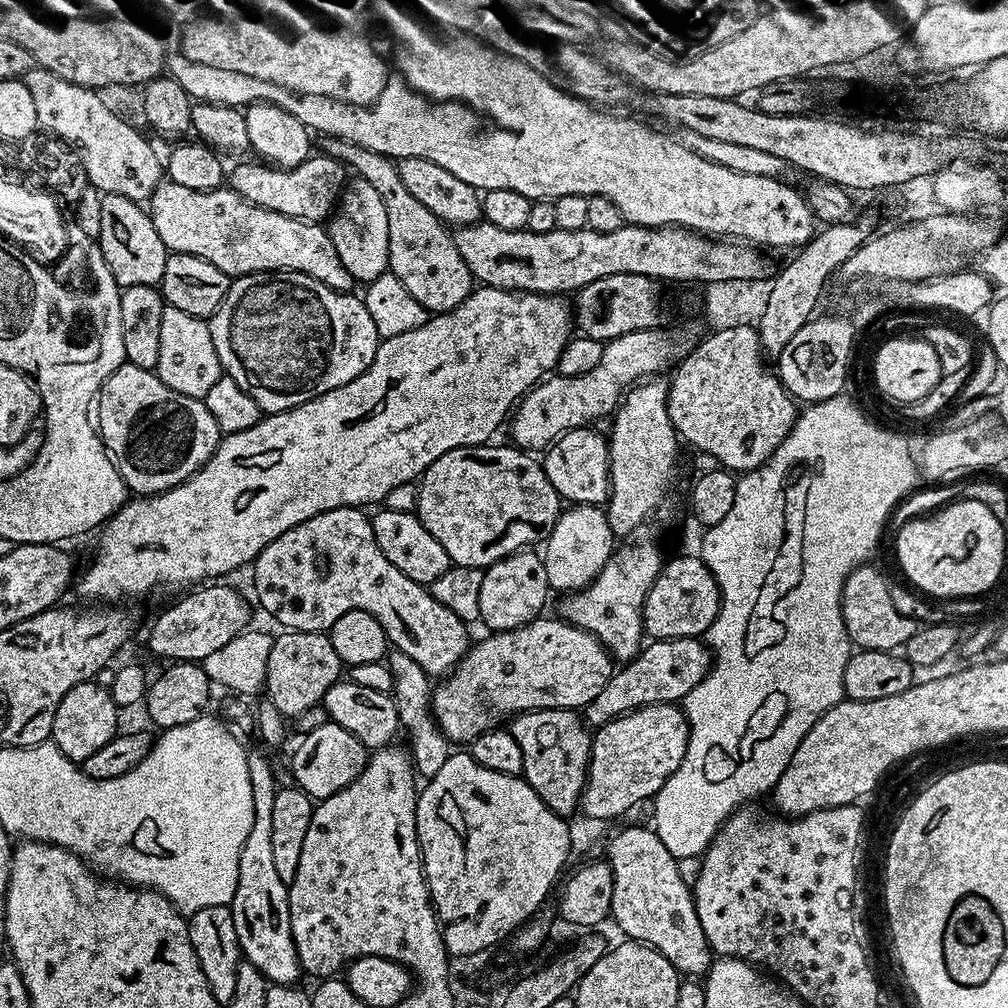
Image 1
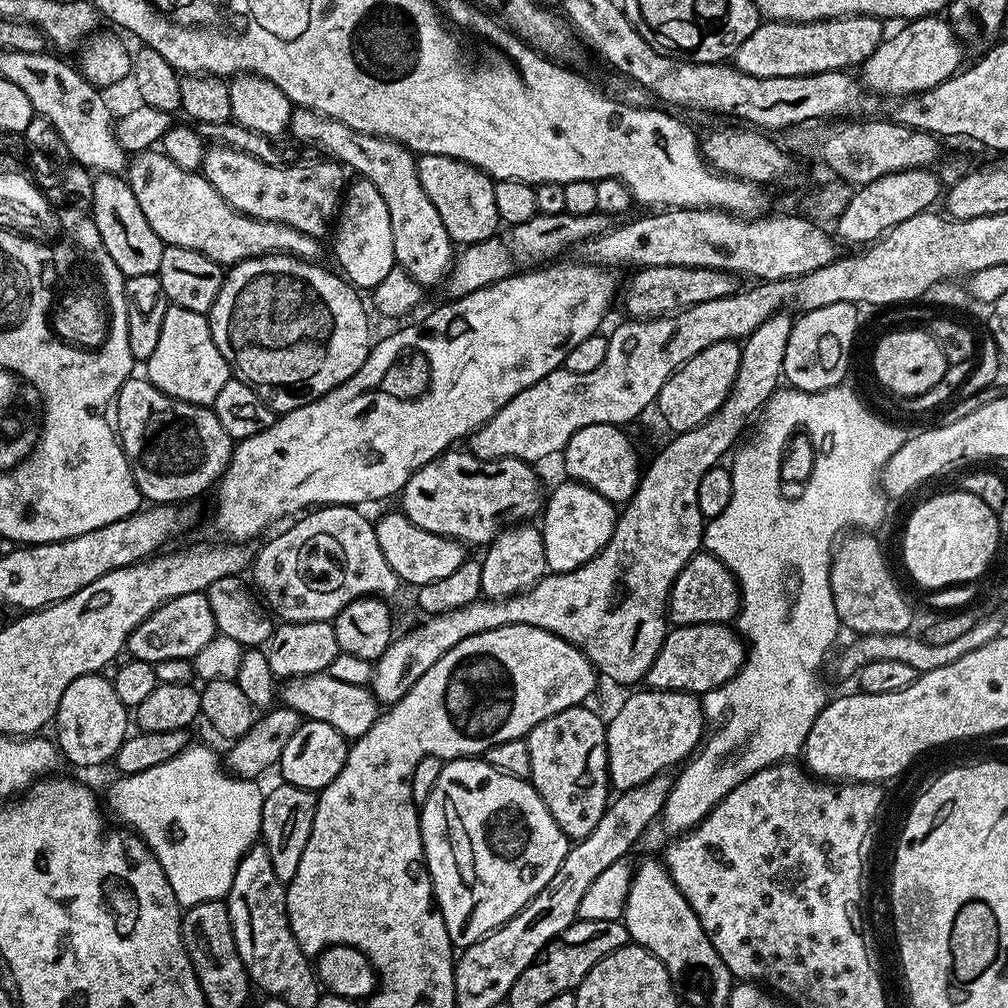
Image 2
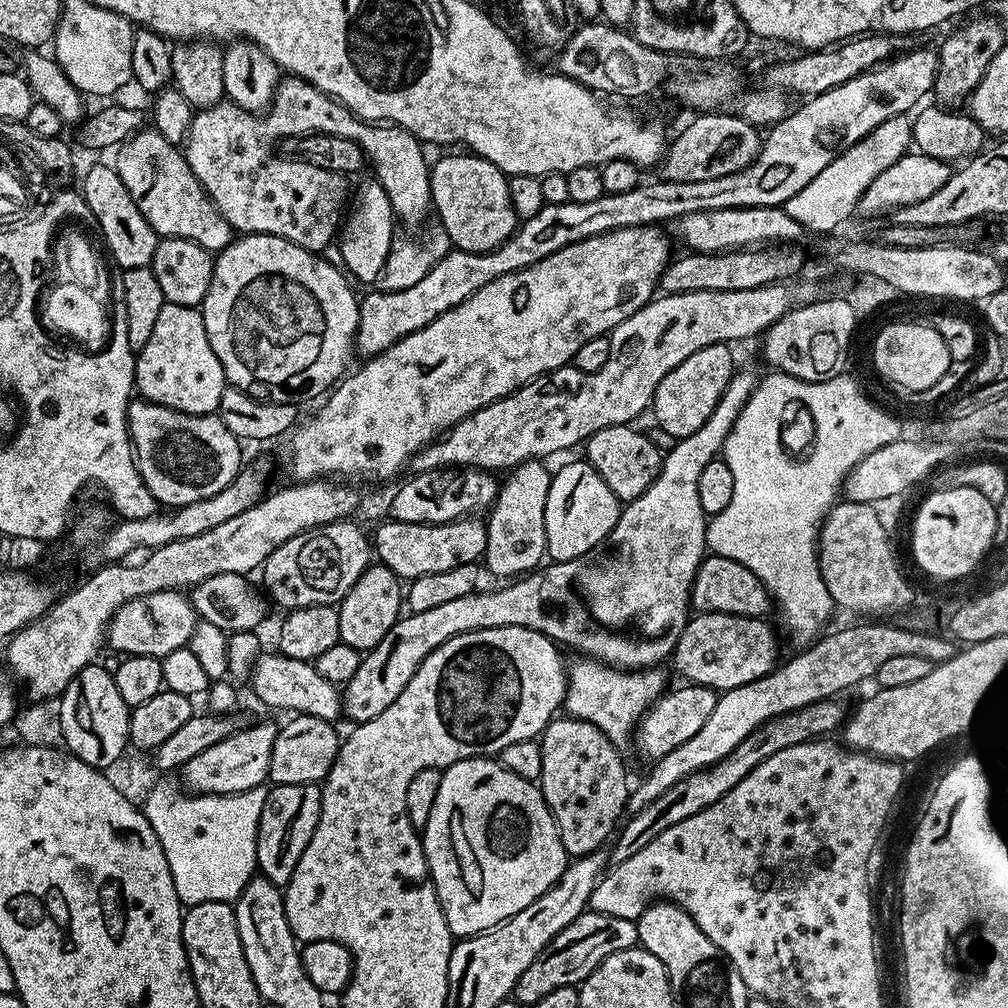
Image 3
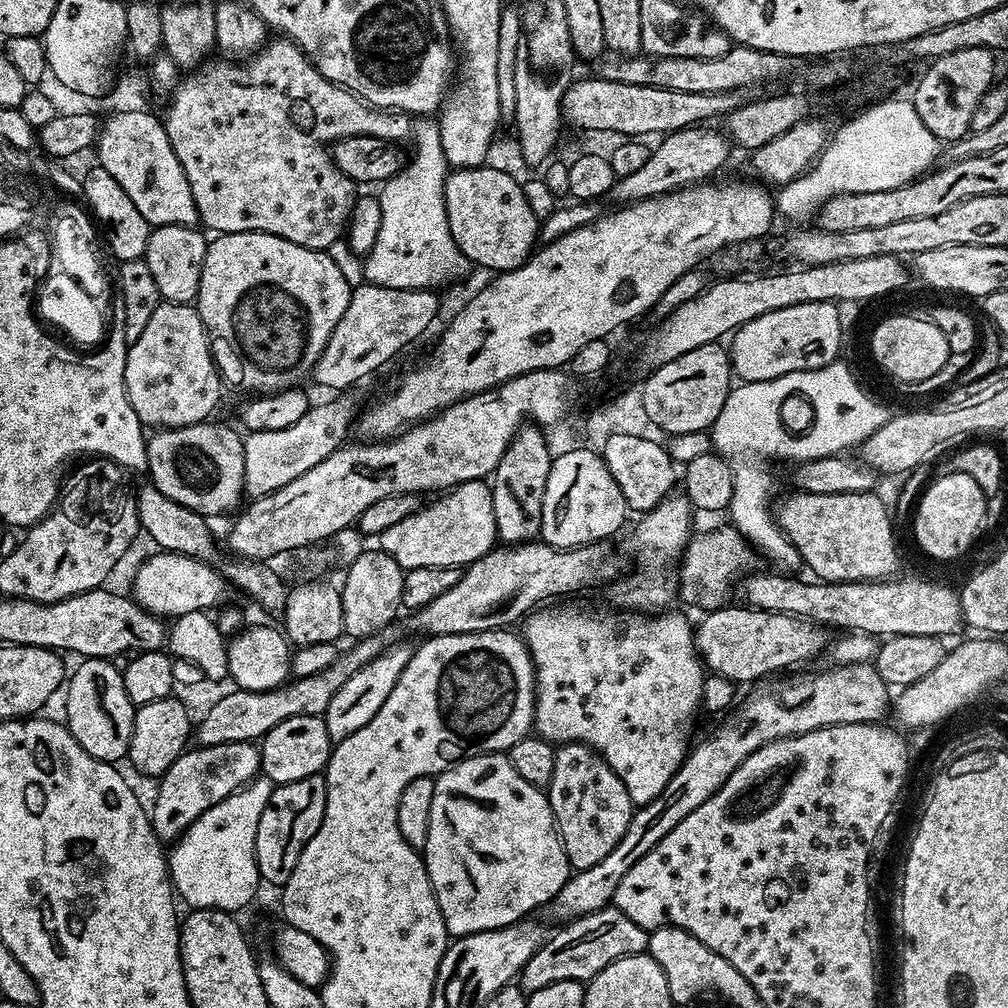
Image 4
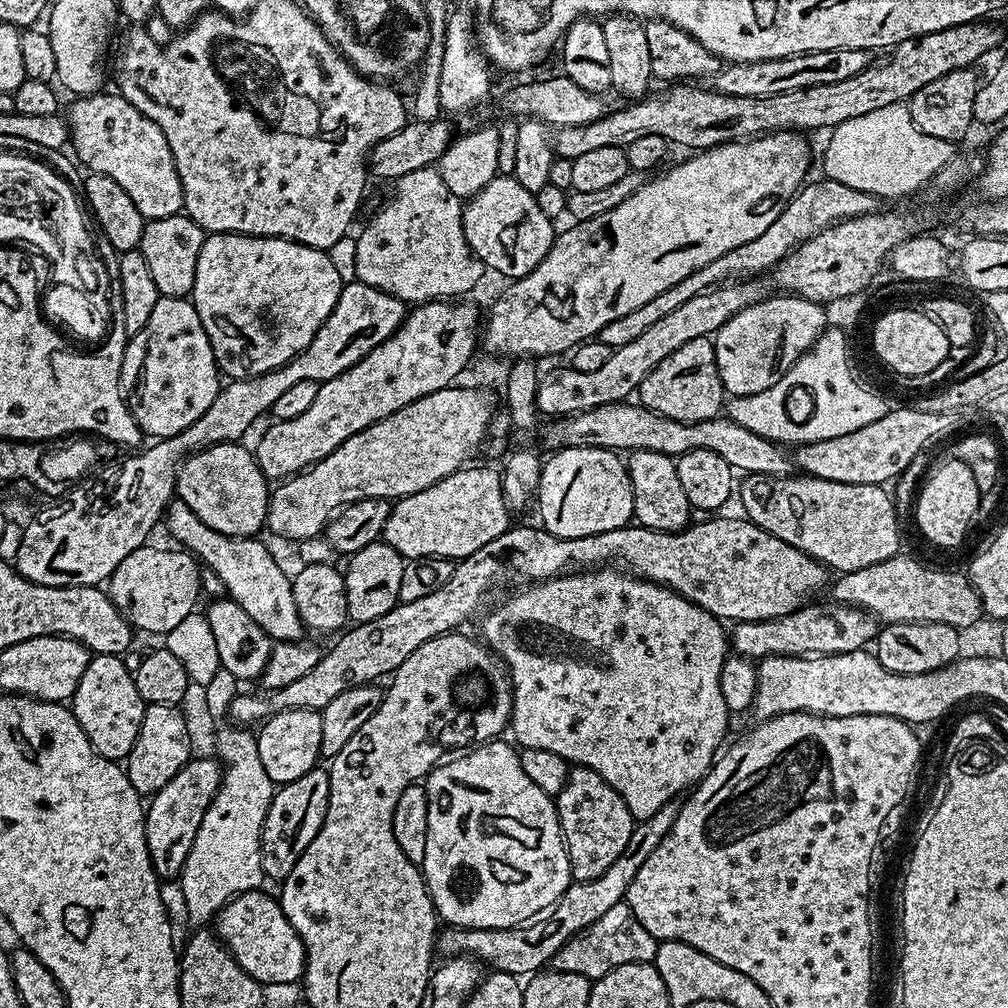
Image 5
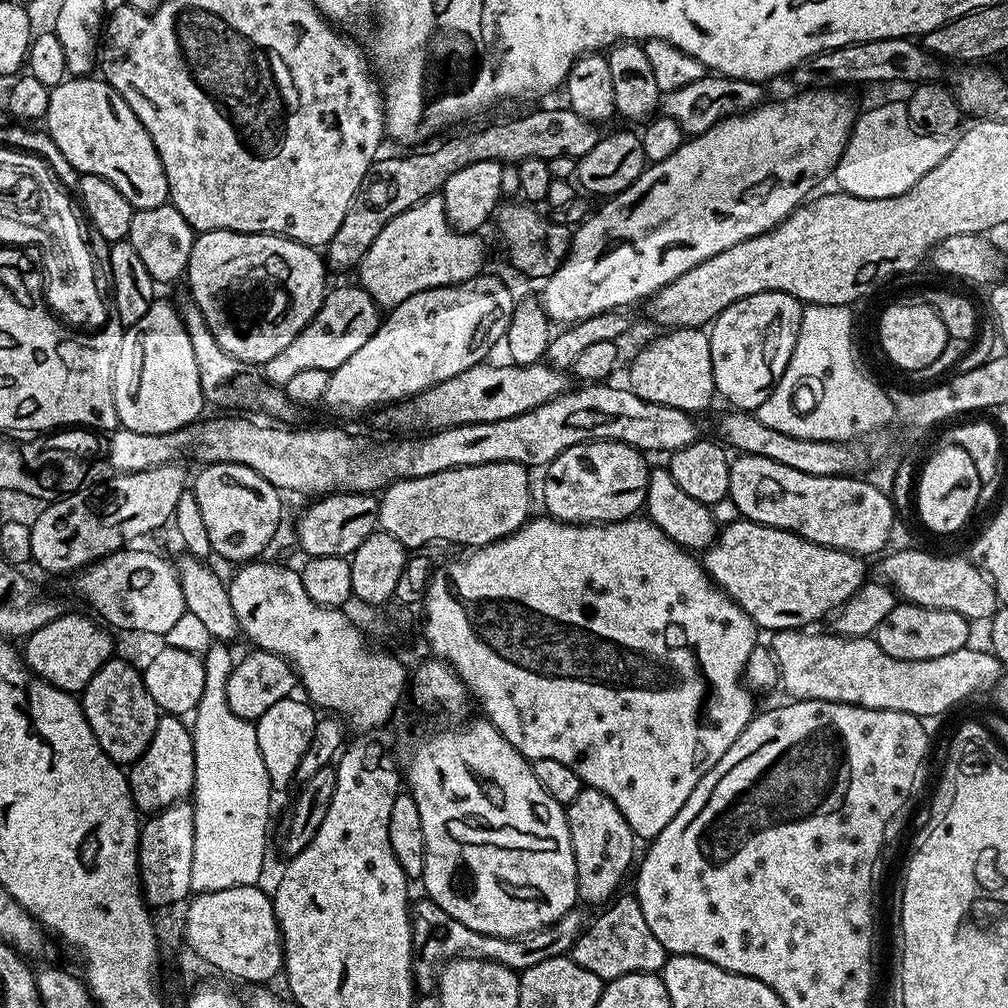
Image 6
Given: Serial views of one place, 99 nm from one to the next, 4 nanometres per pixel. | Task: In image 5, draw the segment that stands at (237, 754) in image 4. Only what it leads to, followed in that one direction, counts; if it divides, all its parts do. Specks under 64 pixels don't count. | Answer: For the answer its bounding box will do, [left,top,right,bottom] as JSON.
[144,758,223,881]

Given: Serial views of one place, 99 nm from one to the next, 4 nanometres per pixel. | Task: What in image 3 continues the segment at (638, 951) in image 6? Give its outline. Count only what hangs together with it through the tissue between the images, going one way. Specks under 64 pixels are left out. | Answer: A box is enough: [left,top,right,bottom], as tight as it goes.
[512,910,639,1006]

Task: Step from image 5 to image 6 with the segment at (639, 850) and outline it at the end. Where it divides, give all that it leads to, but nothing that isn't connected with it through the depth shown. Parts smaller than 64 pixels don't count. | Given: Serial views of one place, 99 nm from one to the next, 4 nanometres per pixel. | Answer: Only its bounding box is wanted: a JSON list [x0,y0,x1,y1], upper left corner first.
[410,898,582,993]

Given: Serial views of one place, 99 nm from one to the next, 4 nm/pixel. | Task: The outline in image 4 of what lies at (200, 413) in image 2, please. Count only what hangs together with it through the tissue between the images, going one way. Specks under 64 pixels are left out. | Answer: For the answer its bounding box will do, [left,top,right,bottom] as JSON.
[146,423,245,518]

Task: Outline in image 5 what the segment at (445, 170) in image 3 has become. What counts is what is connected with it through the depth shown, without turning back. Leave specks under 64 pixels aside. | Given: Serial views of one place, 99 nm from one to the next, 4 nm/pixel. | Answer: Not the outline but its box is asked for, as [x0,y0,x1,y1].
[462,176,558,281]

